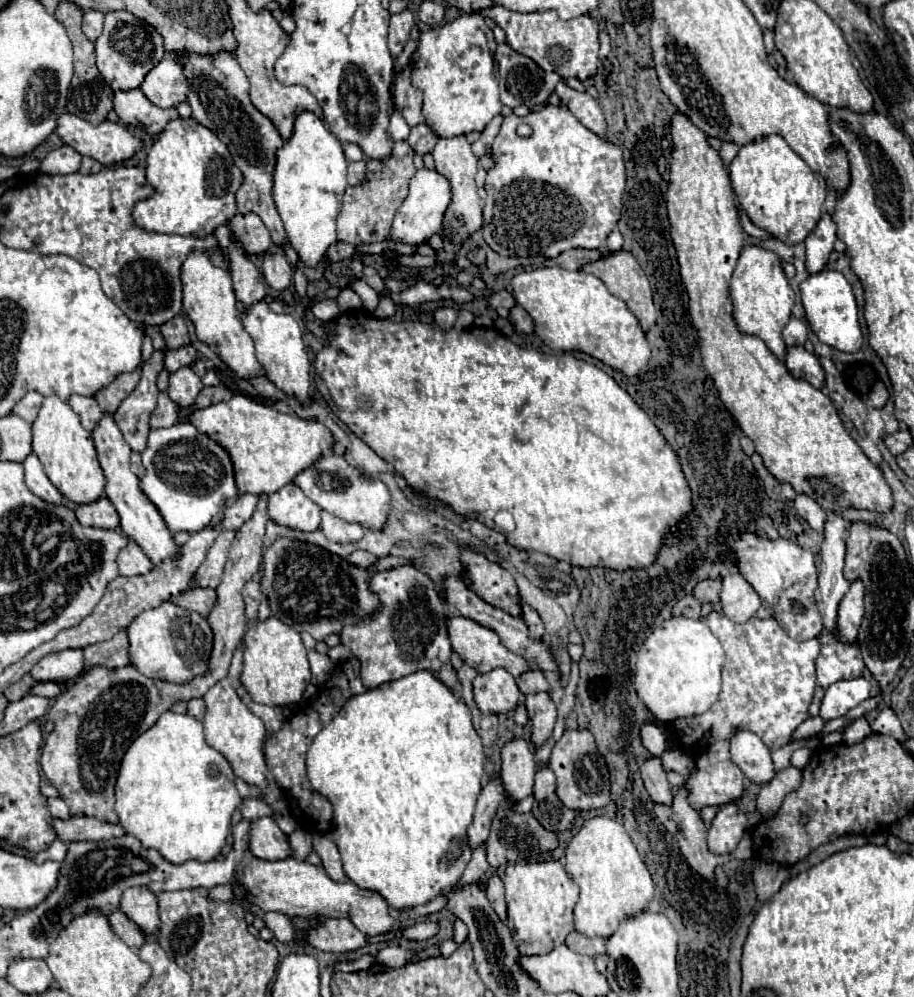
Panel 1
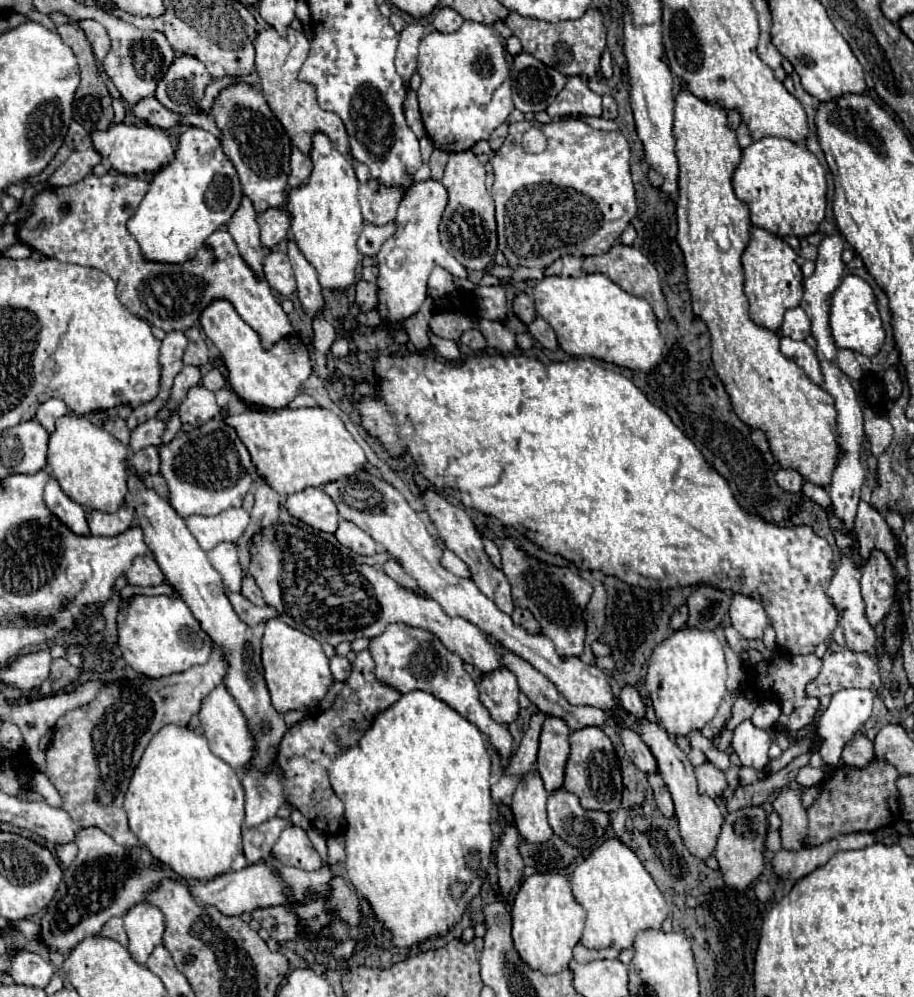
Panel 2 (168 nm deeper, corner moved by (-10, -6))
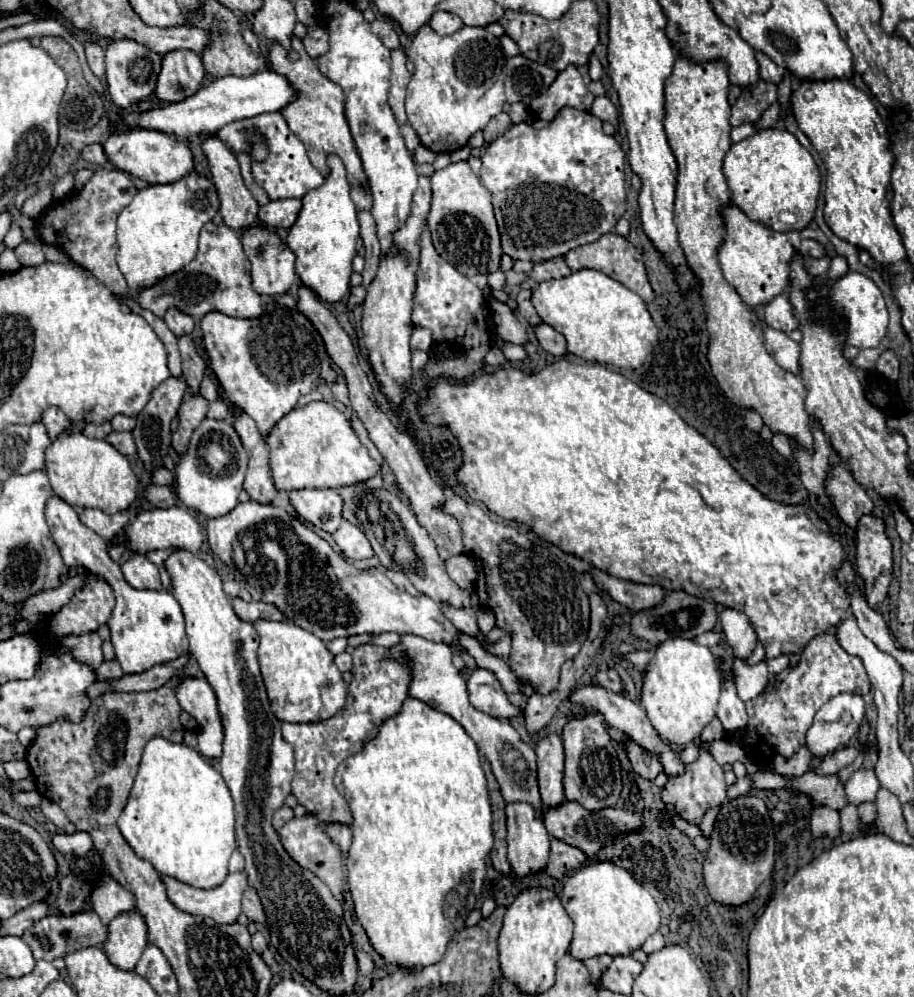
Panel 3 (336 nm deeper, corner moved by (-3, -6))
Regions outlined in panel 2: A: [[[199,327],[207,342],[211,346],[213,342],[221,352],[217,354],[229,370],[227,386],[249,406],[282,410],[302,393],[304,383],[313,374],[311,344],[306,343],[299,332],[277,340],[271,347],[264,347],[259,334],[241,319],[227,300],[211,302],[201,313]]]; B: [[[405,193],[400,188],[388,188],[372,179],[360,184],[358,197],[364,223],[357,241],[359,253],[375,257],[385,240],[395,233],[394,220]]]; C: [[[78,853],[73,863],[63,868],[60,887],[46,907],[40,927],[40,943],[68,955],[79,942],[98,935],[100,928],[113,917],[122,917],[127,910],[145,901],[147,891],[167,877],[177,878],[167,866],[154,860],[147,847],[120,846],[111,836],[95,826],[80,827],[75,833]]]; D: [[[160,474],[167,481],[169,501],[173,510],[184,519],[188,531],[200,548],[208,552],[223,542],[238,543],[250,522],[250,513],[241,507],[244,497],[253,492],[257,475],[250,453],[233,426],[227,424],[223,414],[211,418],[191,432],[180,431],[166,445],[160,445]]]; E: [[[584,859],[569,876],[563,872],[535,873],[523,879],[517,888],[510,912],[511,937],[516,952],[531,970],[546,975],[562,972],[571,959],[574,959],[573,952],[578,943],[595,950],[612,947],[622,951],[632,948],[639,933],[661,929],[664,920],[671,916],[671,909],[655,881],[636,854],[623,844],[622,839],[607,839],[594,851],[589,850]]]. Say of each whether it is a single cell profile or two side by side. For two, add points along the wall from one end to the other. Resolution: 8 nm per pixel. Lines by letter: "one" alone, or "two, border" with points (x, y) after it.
A: one
B: two, border (364, 221), (375, 225), (393, 223)
C: one
D: two, border (240, 507), (228, 507), (210, 516), (191, 514), (184, 519)
E: two, border (569, 876), (572, 896), (585, 913), (580, 942)

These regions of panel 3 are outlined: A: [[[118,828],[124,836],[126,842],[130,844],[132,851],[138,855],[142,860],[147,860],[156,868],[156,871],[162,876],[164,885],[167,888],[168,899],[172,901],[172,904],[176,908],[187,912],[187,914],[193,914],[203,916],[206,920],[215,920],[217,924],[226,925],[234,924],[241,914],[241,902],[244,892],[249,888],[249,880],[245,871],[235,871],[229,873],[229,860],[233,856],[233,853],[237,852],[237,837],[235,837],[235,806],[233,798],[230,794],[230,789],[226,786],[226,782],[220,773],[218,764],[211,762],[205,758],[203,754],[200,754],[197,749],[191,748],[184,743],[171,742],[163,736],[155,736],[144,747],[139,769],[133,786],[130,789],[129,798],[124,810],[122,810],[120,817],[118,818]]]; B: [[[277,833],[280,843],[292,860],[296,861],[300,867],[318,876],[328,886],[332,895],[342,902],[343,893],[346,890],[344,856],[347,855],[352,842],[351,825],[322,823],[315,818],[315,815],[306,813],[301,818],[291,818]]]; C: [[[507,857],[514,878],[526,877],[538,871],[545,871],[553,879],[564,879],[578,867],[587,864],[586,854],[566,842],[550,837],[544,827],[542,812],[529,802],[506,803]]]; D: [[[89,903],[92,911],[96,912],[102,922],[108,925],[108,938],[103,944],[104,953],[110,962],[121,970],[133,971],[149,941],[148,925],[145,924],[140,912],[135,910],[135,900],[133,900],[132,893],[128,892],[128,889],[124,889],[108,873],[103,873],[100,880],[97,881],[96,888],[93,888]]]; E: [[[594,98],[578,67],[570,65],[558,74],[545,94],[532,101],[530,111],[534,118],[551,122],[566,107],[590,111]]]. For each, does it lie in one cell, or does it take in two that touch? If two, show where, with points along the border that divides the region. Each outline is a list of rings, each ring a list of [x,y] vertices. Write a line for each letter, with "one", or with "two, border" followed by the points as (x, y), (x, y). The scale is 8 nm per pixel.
A: two, border (229, 873), (218, 885), (208, 888), (195, 887), (170, 875), (162, 876)
B: two, border (327, 824), (325, 826), (327, 836), (344, 855)
C: two, border (551, 837), (548, 859), (544, 867), (545, 870)
D: two, border (134, 909), (122, 911), (107, 924)
E: one

